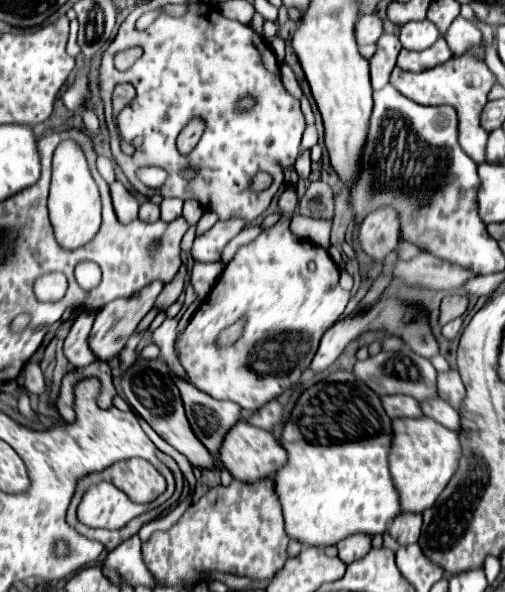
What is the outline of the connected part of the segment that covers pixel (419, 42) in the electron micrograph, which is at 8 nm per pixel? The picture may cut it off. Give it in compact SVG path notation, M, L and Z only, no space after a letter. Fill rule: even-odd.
M424 19L424 21L408 21L400 29L400 43L406 49L422 51L426 47L432 47L432 43L440 37L440 29Z

